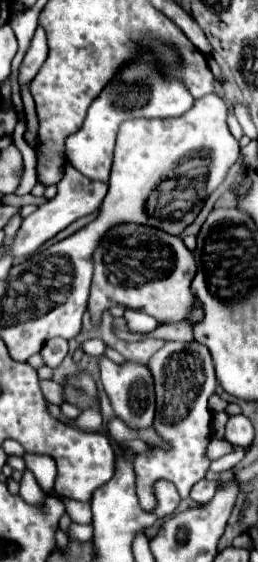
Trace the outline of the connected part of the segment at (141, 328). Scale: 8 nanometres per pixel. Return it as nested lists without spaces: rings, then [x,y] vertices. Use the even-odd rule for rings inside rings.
[[[125,310],[123,318],[127,322],[127,328],[131,332],[137,332],[137,334],[147,334],[147,332],[157,328],[157,320],[143,314],[143,312],[139,312],[139,310]]]

